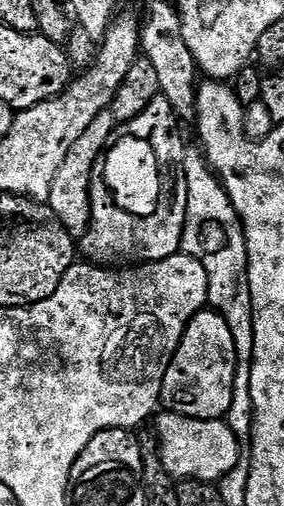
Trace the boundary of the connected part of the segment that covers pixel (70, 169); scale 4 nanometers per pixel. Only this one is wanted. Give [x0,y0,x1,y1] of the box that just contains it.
[48,109,116,236]

